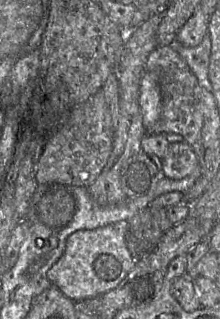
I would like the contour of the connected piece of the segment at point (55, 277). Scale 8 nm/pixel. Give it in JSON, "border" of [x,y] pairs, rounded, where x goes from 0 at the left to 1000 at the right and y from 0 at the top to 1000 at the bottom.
{"border":[[[582,696],[514,699],[327,730],[300,752],[282,803],[223,843],[214,871],[300,931],[350,947],[518,906],[614,831],[618,806],[582,774]]]}

